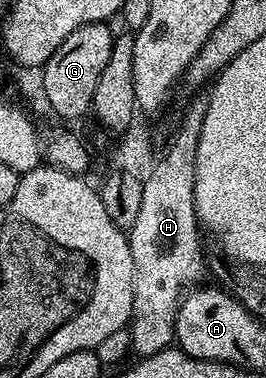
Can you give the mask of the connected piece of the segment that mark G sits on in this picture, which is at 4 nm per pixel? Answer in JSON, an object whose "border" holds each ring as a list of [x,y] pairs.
{"border":[[[107,22],[87,23],[74,29],[74,33],[70,33],[70,37],[66,37],[66,41],[62,41],[58,49],[54,49],[42,68],[42,94],[50,101],[53,115],[69,121],[68,119],[76,119],[79,115],[89,114],[98,79],[109,64],[112,40]]]}

